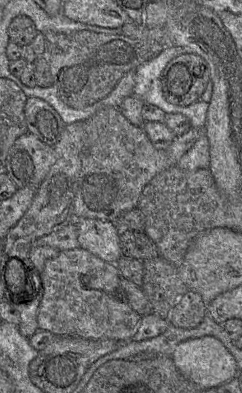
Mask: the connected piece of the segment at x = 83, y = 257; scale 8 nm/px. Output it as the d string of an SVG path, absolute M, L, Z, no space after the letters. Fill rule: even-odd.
M85 249L60 251L57 257L46 261L40 273L42 299L38 328L55 336L132 340L142 316L128 303L120 280L116 264L106 262Z

